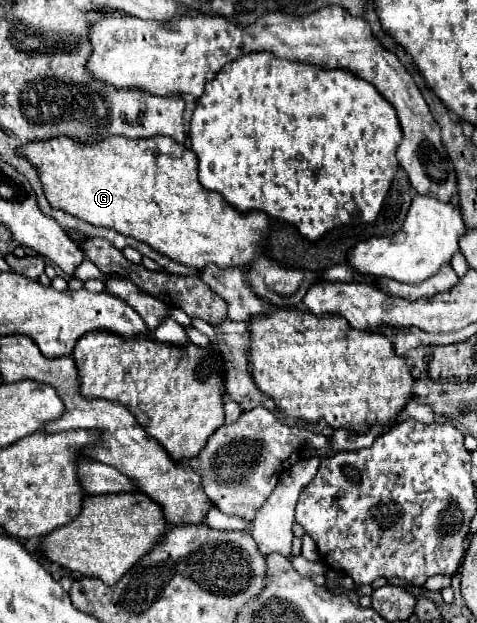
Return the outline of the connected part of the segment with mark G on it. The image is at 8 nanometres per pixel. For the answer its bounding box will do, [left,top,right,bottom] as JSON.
[21,137,271,269]

